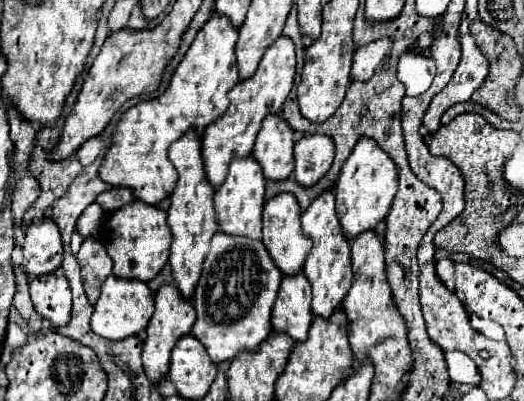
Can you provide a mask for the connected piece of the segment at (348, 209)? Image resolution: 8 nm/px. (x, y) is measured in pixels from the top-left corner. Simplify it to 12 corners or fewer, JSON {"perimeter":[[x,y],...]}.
{"perimeter":[[358,140],[334,188],[346,240],[376,230],[398,188],[392,158]]}

